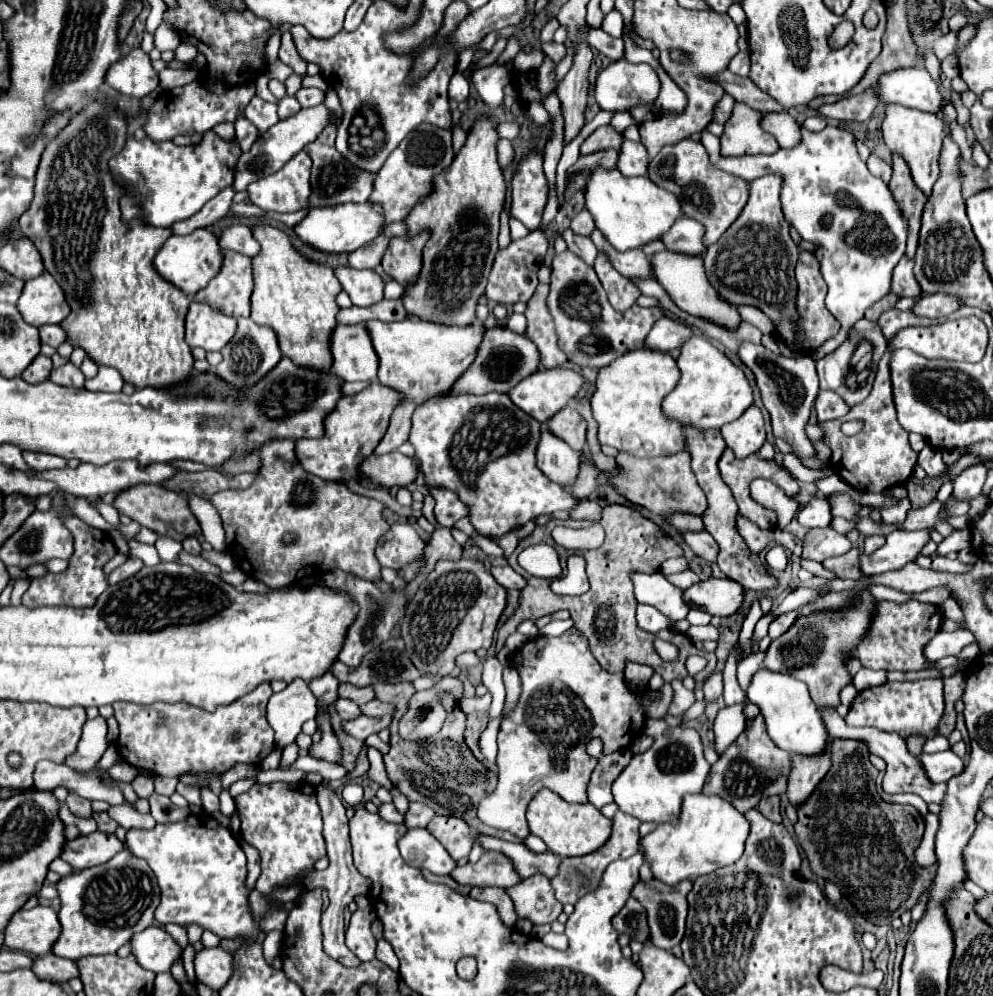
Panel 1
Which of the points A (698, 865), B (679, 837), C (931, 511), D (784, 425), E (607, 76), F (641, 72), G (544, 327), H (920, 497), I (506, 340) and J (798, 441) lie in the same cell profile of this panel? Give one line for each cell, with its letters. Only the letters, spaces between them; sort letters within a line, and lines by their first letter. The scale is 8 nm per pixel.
A B
C
D J
E F
G
H
I

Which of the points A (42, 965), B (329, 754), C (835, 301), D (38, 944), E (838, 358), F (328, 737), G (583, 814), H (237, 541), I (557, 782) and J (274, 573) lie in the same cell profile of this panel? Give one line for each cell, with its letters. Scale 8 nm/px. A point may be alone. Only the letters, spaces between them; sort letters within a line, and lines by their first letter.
A
B F
C
D
E
G
H J
I

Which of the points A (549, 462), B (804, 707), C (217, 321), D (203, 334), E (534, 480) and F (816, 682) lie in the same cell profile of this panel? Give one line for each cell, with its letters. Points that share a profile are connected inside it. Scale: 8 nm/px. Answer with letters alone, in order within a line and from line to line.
A
B
C D
E
F

